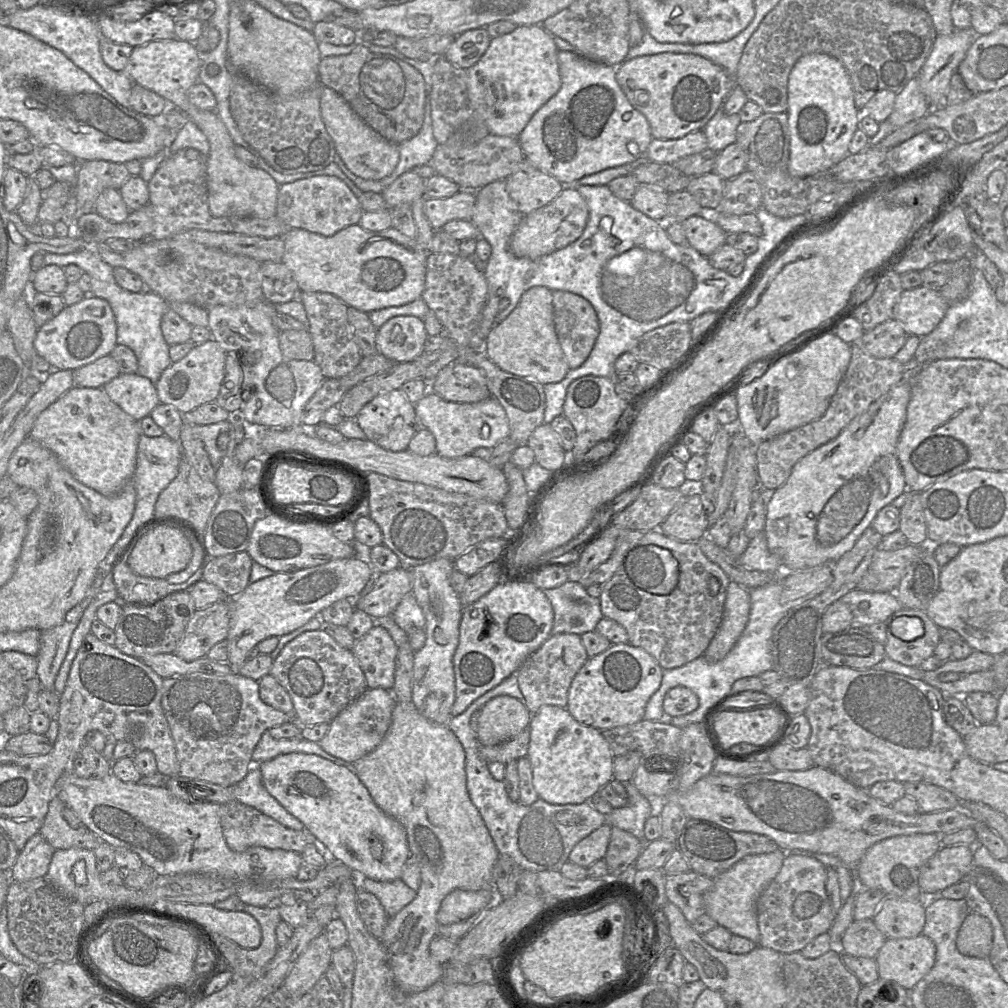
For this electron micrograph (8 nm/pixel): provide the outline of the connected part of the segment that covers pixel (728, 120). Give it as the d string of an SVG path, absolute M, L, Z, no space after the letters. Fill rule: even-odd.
M722 106L703 128L708 149L720 152L735 143L736 131L740 123L739 113L727 115Z

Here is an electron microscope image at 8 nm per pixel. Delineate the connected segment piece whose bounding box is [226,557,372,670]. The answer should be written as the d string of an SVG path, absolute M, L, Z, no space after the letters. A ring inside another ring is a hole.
M344 558L344 559L336 559L329 561L325 564L321 564L318 566L308 567L299 569L293 572L276 572L273 575L269 577L262 578L256 582L249 583L248 586L244 589L242 593L240 593L236 597L226 597L230 599L230 618L229 618L229 629L228 629L228 635L227 635L227 645L228 645L228 662L232 666L234 670L239 669L246 661L247 661L247 653L257 646L259 642L262 640L270 637L270 636L283 636L285 634L288 634L297 628L305 625L310 619L312 619L315 616L319 616L320 612L325 609L326 607L330 606L334 602L345 599L351 596L358 596L359 593L362 591L362 589L365 587L366 583L368 582L370 576L372 574L372 570L370 566L365 563L364 561L356 558Z

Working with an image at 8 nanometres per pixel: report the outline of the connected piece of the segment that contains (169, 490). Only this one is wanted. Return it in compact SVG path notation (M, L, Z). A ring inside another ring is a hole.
M184 458L179 465L177 476L160 493L154 508L155 516L176 515L190 521L200 533L205 533L208 519L217 504L221 494L214 482L204 480L193 466Z

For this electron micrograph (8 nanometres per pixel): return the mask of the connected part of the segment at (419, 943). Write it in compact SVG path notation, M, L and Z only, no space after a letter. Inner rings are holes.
M396 701L392 711L392 718L390 727L381 741L381 743L370 753L366 754L361 759L353 763L355 768L355 774L360 781L367 788L370 796L375 804L388 816L397 820L404 827L407 835L407 842L410 850L410 854L417 860L421 870L421 883L417 890L417 894L412 902L402 908L396 915L389 918L389 921L384 929L382 938L379 939L383 944L387 956L388 964L393 973L394 981L396 985L405 993L417 993L421 992L435 982L443 979L445 965L440 964L430 954L429 945L434 936L437 935L438 922L436 915L440 908L443 899L455 889L478 891L481 889L492 888L492 870L499 857L499 851L495 846L495 843L473 802L471 801L467 792L466 786L466 770L465 770L465 751L458 741L454 733L449 729L447 725L440 725L429 721L422 716L415 708L412 701L399 702Z

